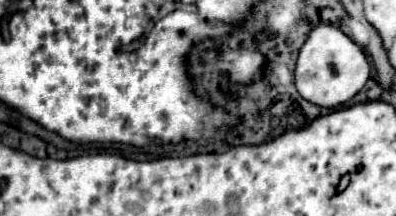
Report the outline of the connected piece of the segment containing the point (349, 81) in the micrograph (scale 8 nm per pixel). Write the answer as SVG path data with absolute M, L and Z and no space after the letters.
M319 24L309 34L307 42L299 52L299 60L295 68L295 84L305 100L323 108L337 108L349 102L353 98L351 94L357 94L365 86L365 82L369 80L369 70L371 66L365 52L351 38L347 38L339 28L331 24Z

